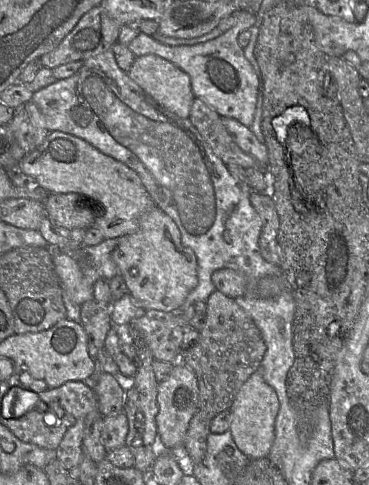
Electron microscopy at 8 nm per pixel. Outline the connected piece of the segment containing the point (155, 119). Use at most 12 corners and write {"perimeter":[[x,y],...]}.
{"perimeter":[[111,49],[35,91],[48,132],[137,173],[212,274],[282,276],[253,190]]}

